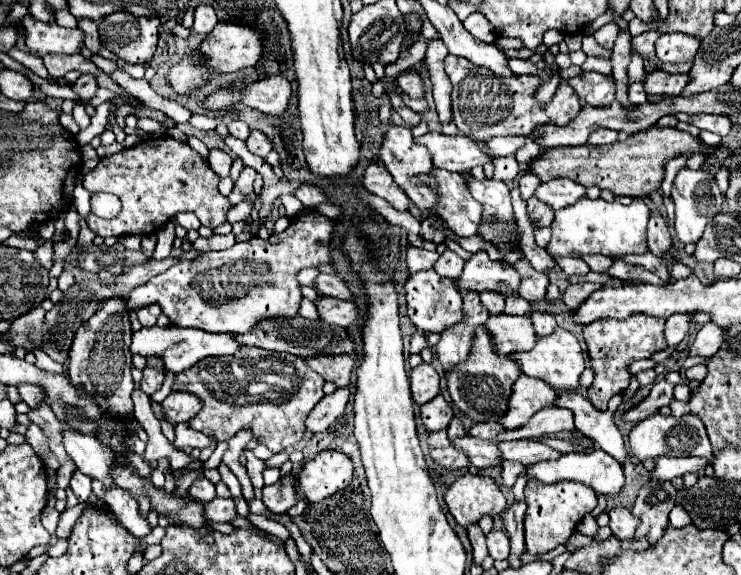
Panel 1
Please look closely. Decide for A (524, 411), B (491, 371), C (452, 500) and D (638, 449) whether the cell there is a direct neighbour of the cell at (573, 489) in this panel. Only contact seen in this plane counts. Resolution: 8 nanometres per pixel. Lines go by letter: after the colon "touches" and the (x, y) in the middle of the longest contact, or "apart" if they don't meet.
A: apart
B: apart
C: apart
D: apart

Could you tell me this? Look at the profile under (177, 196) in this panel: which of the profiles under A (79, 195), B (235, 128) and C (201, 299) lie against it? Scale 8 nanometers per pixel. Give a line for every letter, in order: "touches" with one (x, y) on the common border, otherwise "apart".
A: touches (86, 189)
B: apart
C: apart

